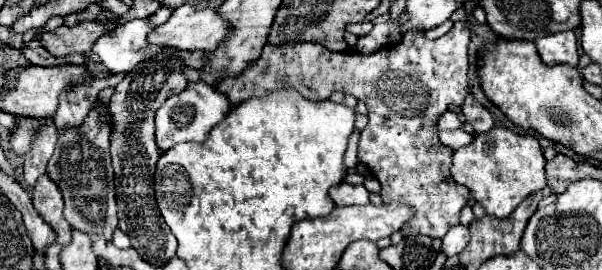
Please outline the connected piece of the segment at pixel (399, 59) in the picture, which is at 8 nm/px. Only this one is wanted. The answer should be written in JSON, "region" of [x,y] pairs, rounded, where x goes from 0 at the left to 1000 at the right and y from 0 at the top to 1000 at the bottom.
{"region":[[[754,85],[754,100],[724,152],[708,152],[701,115],[674,115],[661,167],[635,174],[618,204],[601,204],[591,189],[555,196],[525,159],[498,159],[488,174],[458,174],[439,167],[435,204],[425,233],[415,233],[412,256],[392,293],[372,293],[362,307],[359,337],[372,344],[385,396],[419,367],[455,344],[462,330],[488,330],[512,374],[538,374],[555,337],[568,337],[575,352],[588,352],[605,374],[611,396],[611,478],[598,493],[595,581],[605,611],[615,619],[621,656],[635,678],[635,744],[671,744],[691,774],[684,819],[678,819],[668,848],[668,870],[678,878],[684,863],[711,870],[711,878],[738,878],[748,841],[764,826],[764,781],[784,737],[781,707],[761,685],[751,648],[751,552],[731,530],[724,448],[744,404],[744,389],[767,396],[777,352],[777,159],[781,159],[781,100],[777,85]]]}

